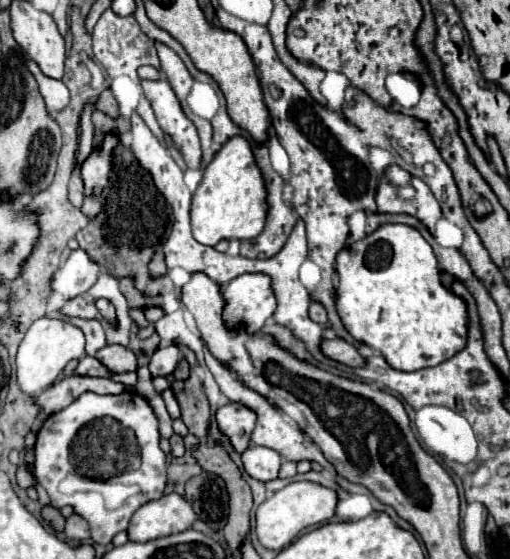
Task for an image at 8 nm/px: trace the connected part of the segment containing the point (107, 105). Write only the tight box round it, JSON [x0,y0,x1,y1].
[95,89,119,119]

